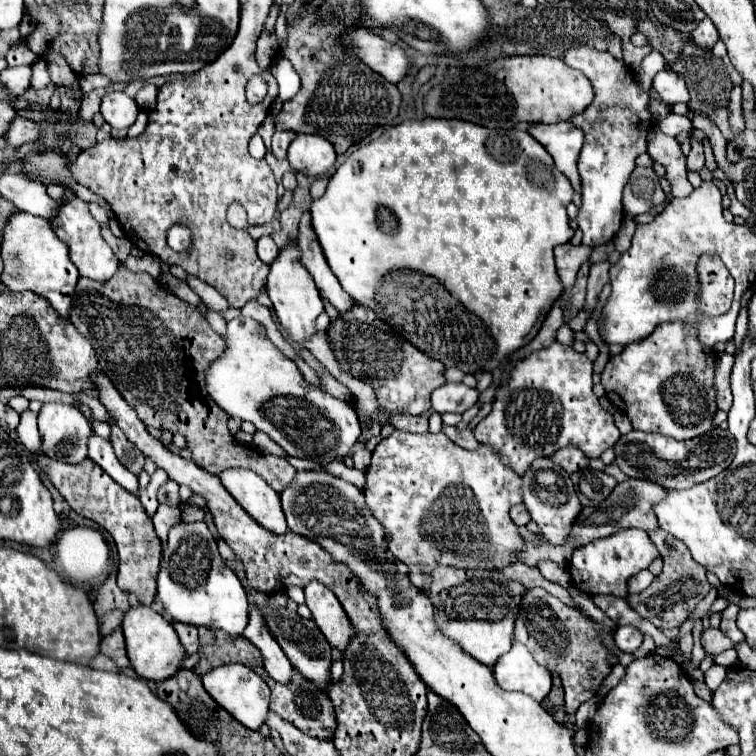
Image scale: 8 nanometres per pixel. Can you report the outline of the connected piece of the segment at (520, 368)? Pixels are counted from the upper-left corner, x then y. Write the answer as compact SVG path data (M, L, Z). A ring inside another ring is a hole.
M553 341L547 349L505 369L491 413L475 427L475 439L499 451L501 459L519 475L535 457L551 457L557 449L575 445L589 459L599 457L619 439L613 415L607 413L593 393L593 363L571 345Z

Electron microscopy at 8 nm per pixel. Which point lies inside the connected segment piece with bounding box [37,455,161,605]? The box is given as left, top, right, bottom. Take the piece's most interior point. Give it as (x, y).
(89, 490)

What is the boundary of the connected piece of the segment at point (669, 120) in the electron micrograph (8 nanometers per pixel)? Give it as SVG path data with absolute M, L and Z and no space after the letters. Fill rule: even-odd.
M669 113L663 121L661 121L661 131L671 135L671 137L677 137L679 133L683 131L689 131L691 129L691 119L687 115L675 115L675 113Z

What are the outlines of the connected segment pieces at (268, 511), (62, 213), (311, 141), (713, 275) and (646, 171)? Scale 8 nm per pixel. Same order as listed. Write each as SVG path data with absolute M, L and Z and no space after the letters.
M231 467L221 471L219 479L233 499L265 529L273 533L287 531L279 493L273 491L273 487L267 485L263 477L243 467Z
M79 197L65 201L59 205L55 217L49 223L51 223L51 229L55 231L55 235L69 247L71 261L79 269L81 277L89 277L95 281L107 281L107 279L111 279L111 275L115 275L115 271L119 267L119 259L115 257L115 253L107 245L107 241L103 239L101 225L89 213L89 203L85 203Z
M299 133L289 145L287 155L291 167L305 175L323 175L335 163L333 145L319 135L303 135Z
M701 255L699 259L699 312L706 316L717 316L731 307L733 279L715 255Z
M635 167L623 189L623 207L627 217L649 213L663 201L665 193L659 185L659 177L653 167Z

